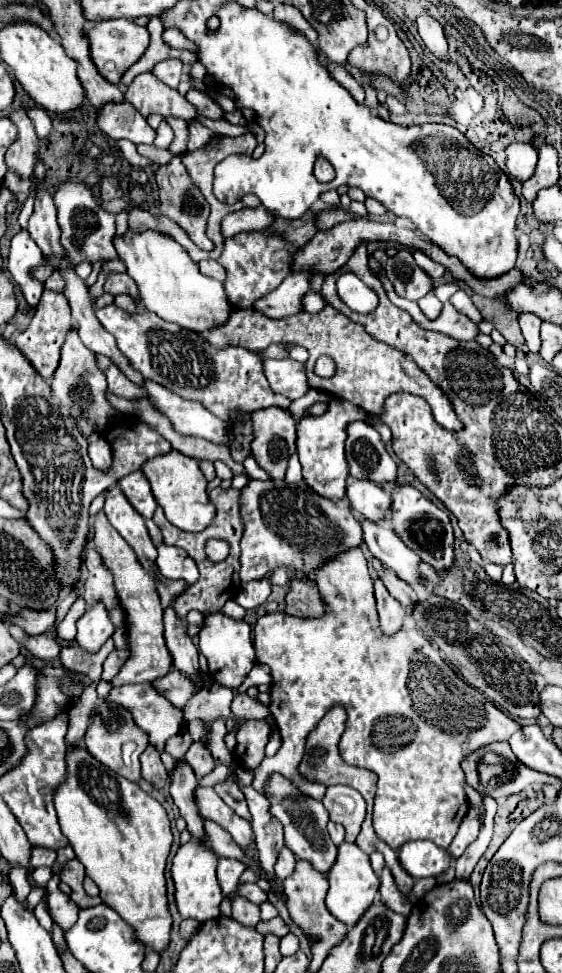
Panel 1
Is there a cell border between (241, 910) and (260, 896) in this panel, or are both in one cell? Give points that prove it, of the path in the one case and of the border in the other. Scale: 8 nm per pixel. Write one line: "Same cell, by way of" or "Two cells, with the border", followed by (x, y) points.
Two cells, with the border (233, 895), (244, 896), (245, 898), (247, 898), (247, 900), (253, 902), (253, 904), (257, 904), (260, 906)

